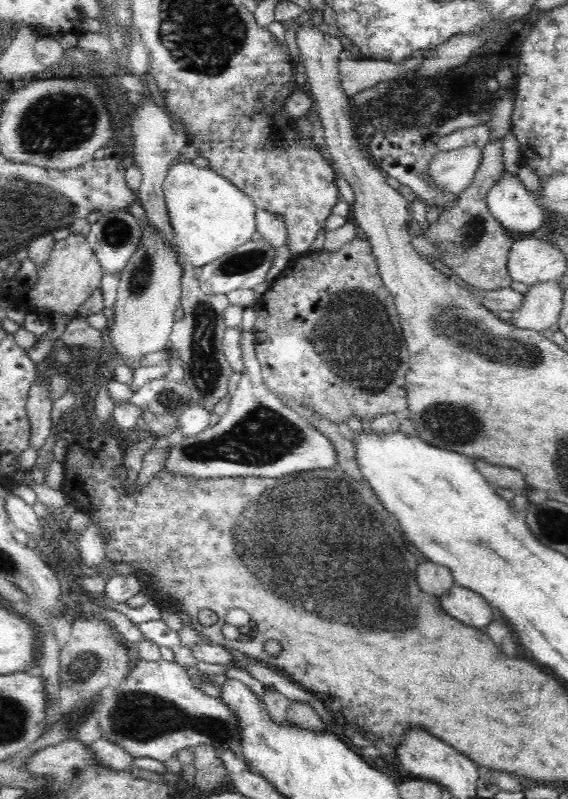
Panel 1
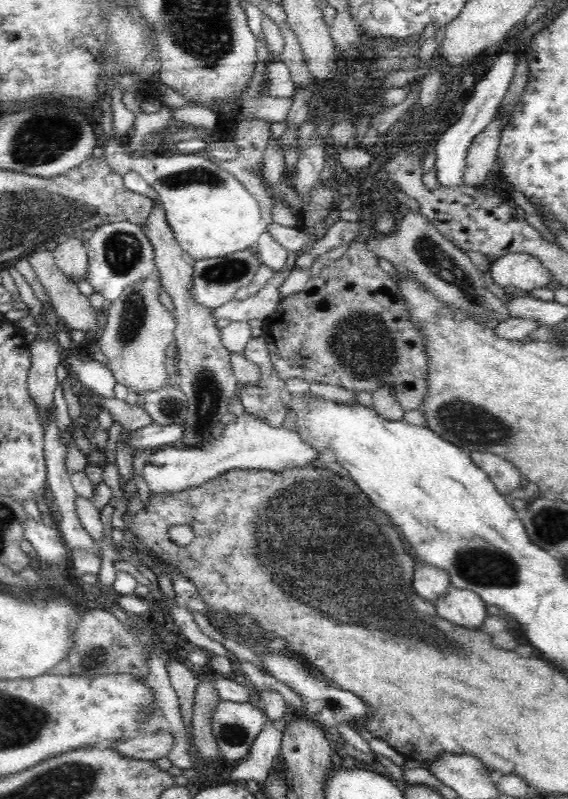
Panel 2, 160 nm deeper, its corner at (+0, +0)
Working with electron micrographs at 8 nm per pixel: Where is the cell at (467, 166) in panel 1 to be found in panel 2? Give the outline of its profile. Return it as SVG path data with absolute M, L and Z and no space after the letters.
M496 113L493 121L486 126L484 132L478 134L468 152L466 152L466 168L464 168L464 185L482 186L487 180L490 170L497 164L497 150L501 142L502 115Z

